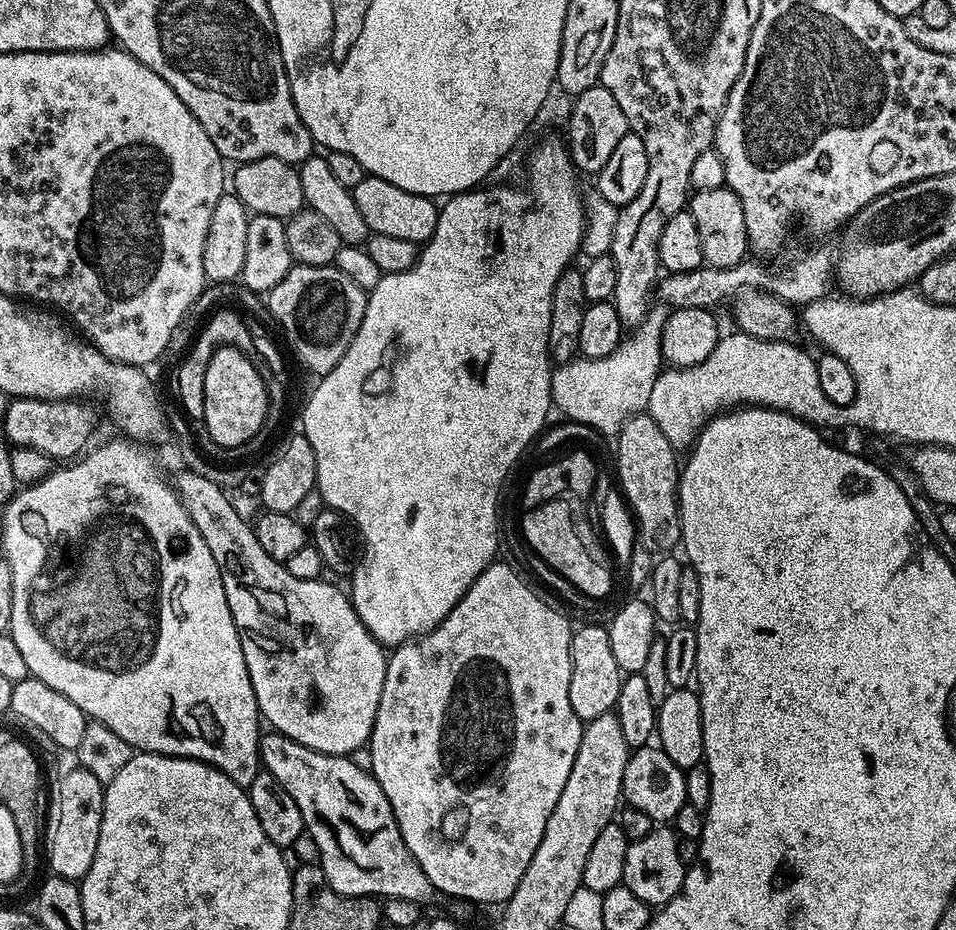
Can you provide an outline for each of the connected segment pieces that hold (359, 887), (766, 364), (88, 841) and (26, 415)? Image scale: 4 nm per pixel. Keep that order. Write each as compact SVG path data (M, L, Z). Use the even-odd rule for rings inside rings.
M279 734L265 735L260 742L263 767L294 798L304 819L307 835L314 838L320 851L318 861L324 869L324 879L329 888L336 892L344 888L344 896L371 896L386 898L390 892L400 892L397 898L425 902L434 896L432 883L418 866L404 844L398 822L392 813L382 786L372 777L371 771L359 768L348 756L331 756L325 752L315 752L305 744L298 744L288 736Z
M739 330L723 336L715 341L703 360L688 367L669 367L669 372L661 371L653 382L646 412L673 448L683 450L687 444L688 447L695 445L723 404L774 408L820 430L837 427L837 406L822 394L813 357L795 348L792 342L762 340Z
M74 766L56 784L51 793L46 817L46 848L51 871L67 880L79 881L94 862L94 850L98 850L98 834L102 826L105 785L94 778L86 768Z
M16 398L11 403L12 405L4 412L5 433L3 432L9 445L42 450L56 462L71 461L85 451L84 443L92 432L92 412L80 405L83 403L51 398L47 400Z

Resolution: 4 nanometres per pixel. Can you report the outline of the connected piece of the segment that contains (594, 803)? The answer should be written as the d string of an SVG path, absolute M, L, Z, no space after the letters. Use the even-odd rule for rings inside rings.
M615 711L606 712L584 724L582 742L578 746L578 754L574 758L570 778L566 778L566 786L562 786L562 798L558 798L558 806L554 806L554 810L550 814L550 822L546 822L542 842L538 842L538 853L546 853L547 848L561 848L564 852L583 854L590 850L590 846L594 846L594 838L598 838L598 834L613 819L614 813L617 811L616 803L618 805L621 803L620 786L629 755L630 746L622 734L620 718Z

